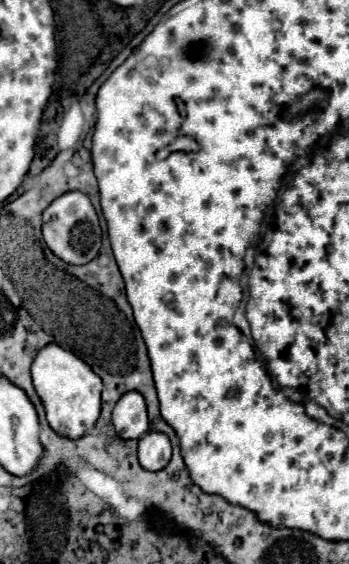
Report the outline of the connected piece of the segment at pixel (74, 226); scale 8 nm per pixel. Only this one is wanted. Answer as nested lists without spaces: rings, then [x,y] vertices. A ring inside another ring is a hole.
[[[68,191],[60,197],[56,197],[42,215],[42,233],[44,241],[50,247],[50,251],[60,257],[66,263],[72,265],[84,265],[92,261],[100,251],[100,223],[98,215],[94,211],[94,205],[90,203],[88,195],[82,191]]]

